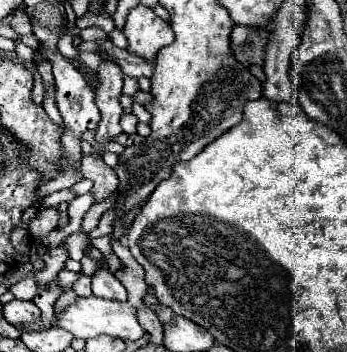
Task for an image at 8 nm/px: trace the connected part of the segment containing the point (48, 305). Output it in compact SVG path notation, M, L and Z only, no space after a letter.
M54 277L46 289L38 289L34 301L40 307L42 315L40 315L40 327L36 331L44 331L54 325L54 303L62 293L64 293L64 289L62 289L58 277Z

